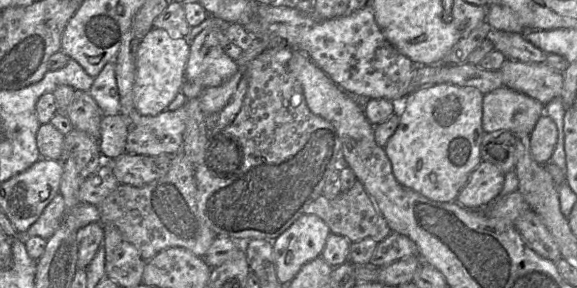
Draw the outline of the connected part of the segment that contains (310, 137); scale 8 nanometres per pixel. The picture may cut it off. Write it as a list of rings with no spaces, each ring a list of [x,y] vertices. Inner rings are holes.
[[[267,48],[247,64],[244,76],[248,80],[248,88],[239,113],[228,126],[224,128],[216,127],[208,131],[208,143],[206,145],[204,158],[194,171],[199,215],[205,224],[215,233],[216,238],[227,237],[231,238],[233,241],[273,241],[303,214],[317,215],[329,226],[331,233],[344,236],[351,243],[365,238],[371,238],[378,243],[383,241],[392,231],[360,181],[356,179],[356,182],[348,191],[341,192],[333,199],[328,199],[322,195],[324,184],[331,171],[337,167],[337,159],[341,157],[341,142],[334,126],[309,110],[300,83],[288,70],[285,64],[275,60],[275,52],[274,49]]]

